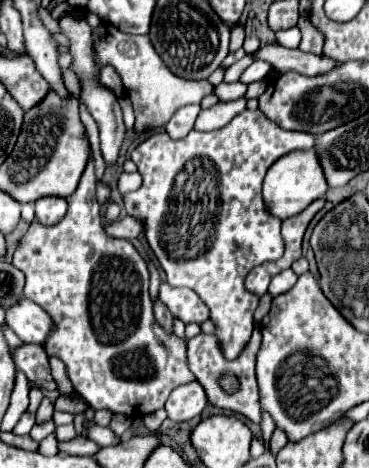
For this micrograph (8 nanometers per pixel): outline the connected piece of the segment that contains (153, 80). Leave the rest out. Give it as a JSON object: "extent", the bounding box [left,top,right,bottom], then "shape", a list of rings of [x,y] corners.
{"extent":[94,24,214,134],"shape":[[[102,24],[100,28],[94,30],[94,48],[96,48],[96,62],[100,66],[112,64],[122,78],[122,84],[134,106],[136,134],[144,130],[164,128],[178,108],[186,104],[200,104],[204,96],[214,92],[214,86],[208,80],[186,80],[174,76],[152,48],[148,36],[124,34],[118,28],[112,28],[112,24]]]}

